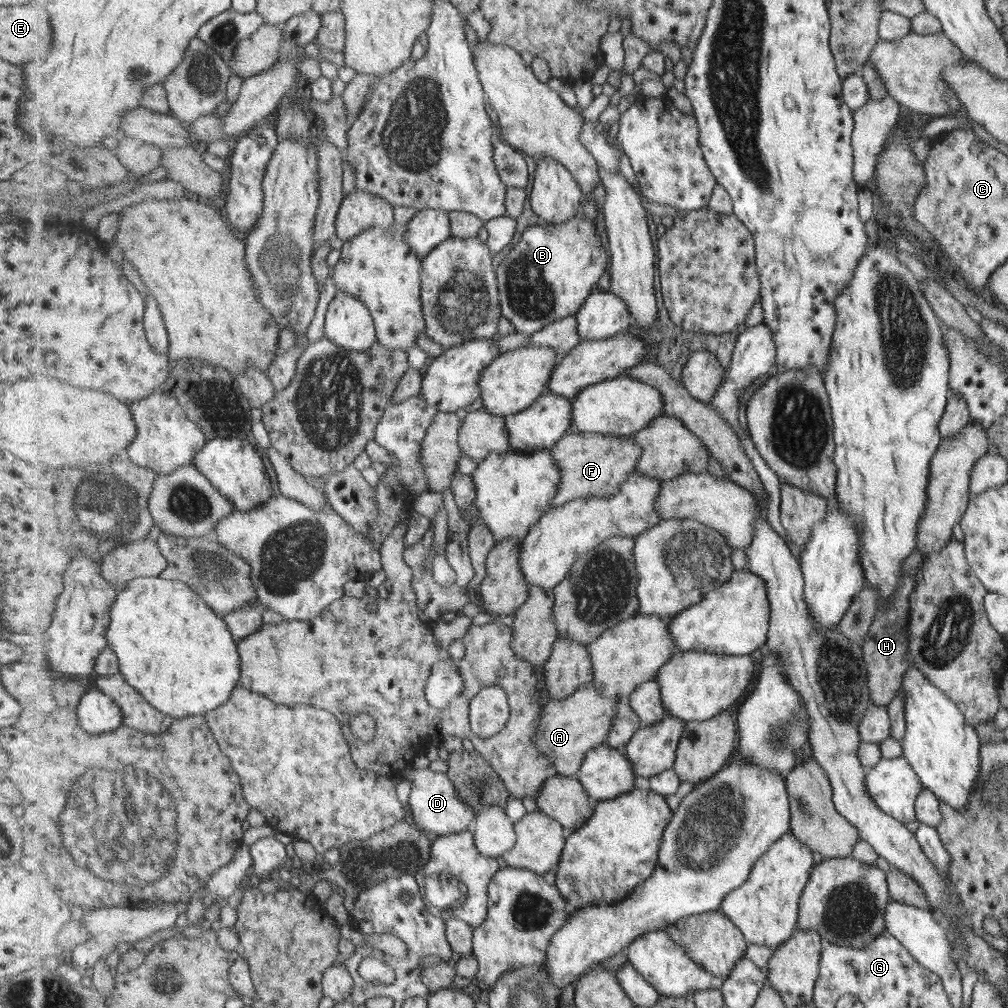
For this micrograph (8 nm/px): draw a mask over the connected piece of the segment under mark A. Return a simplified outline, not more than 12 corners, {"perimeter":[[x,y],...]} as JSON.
{"perimeter":[[595,680],[545,701],[535,741],[560,776],[577,776],[607,741],[623,698]]}

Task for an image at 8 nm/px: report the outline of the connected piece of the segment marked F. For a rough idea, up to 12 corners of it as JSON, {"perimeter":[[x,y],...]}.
{"perimeter":[[572,430],[555,446],[551,507],[609,497],[643,457],[627,438]]}

